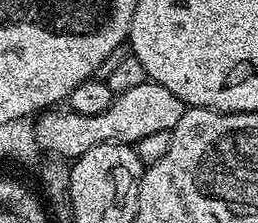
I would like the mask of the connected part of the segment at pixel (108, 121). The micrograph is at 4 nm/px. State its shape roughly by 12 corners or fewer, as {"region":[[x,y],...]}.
{"region":[[150,81],[96,115],[48,109],[34,120],[46,154],[74,161],[102,143],[171,132],[185,105]]}

